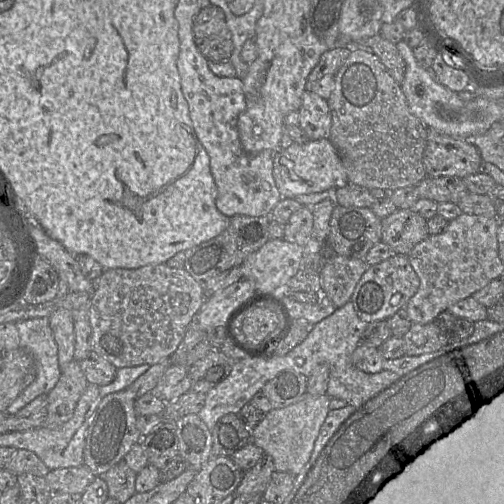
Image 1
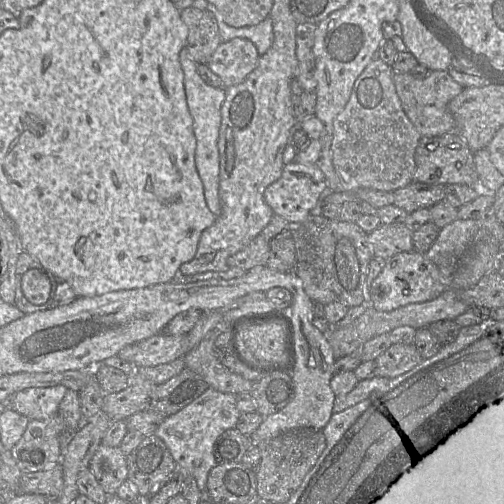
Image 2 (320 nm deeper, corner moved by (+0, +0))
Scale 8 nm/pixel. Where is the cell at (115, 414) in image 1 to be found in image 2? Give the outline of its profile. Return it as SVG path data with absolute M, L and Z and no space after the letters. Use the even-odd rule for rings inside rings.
M101 444L93 455L88 468L107 495L115 494L122 483L128 480L127 456L123 454L119 446L110 447Z

